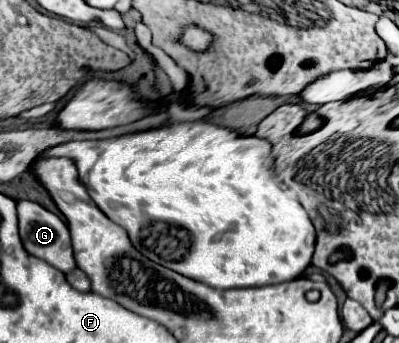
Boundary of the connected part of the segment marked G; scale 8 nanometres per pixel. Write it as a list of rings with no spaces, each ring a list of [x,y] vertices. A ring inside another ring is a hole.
[[[19,200],[17,214],[19,214],[19,234],[21,234],[25,250],[37,258],[47,260],[51,266],[59,268],[65,274],[71,272],[75,268],[75,260],[73,260],[69,228],[65,226],[65,222],[61,222],[57,214],[45,210],[41,204],[31,202],[31,200]]]

